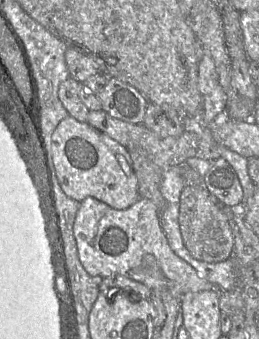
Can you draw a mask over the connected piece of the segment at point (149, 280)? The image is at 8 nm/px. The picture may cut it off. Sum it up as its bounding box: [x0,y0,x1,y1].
[73,197,219,295]

